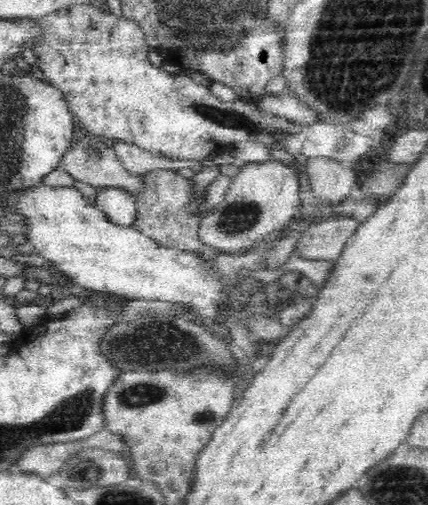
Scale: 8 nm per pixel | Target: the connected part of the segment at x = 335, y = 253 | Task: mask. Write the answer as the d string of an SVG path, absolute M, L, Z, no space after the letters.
M329 217L329 220L310 224L295 242L295 254L305 260L337 260L344 244L360 226L351 217Z

